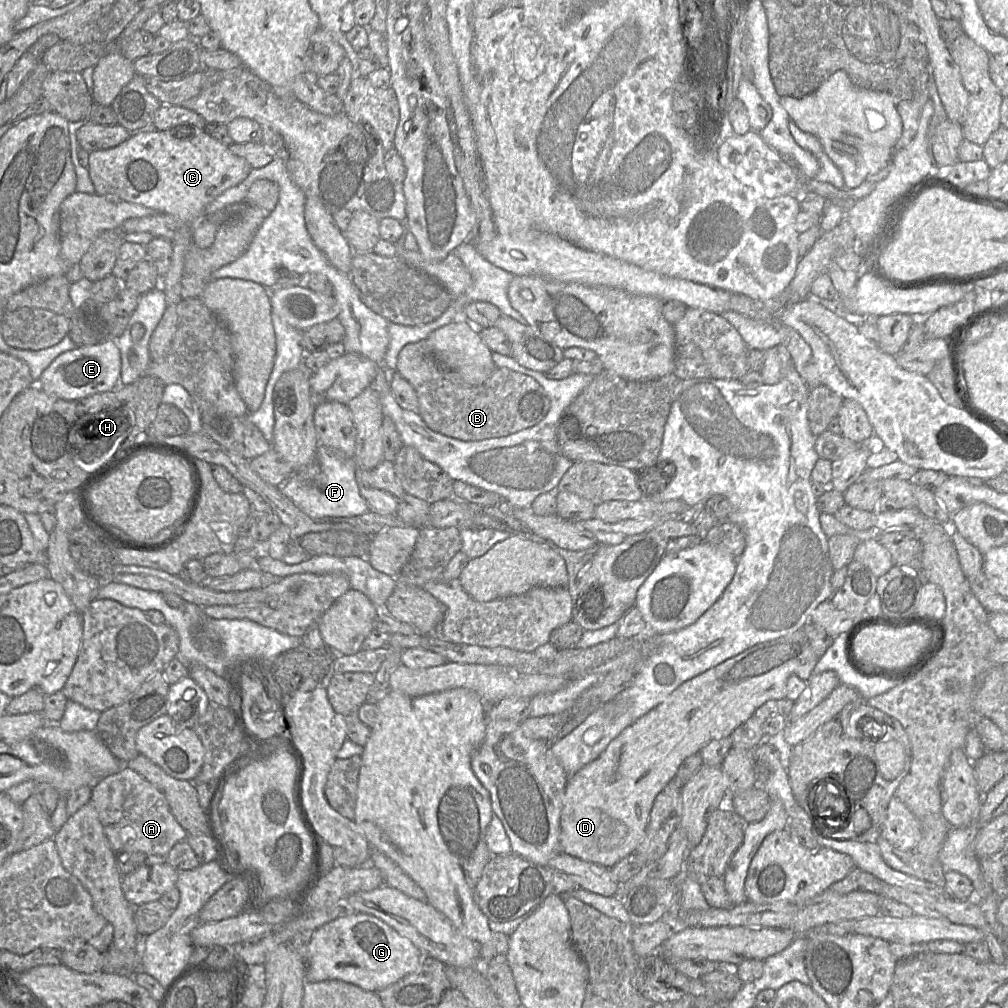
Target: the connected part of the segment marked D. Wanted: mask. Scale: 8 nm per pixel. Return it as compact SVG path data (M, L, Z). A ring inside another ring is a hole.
M800 628L777 639L756 644L682 683L663 702L626 727L595 760L568 778L560 817L561 852L607 868L634 853L645 837L656 796L676 777L682 762L699 753L710 741L729 737L765 702L784 699L790 676L807 681L819 659Z

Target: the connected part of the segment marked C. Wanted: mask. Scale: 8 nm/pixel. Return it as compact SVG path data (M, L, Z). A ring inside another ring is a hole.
M153 128L145 129L131 136L118 146L105 150L90 152L87 170L93 182L95 193L100 196L115 196L114 200L140 204L157 212L177 218L185 226L181 226L173 243L173 255L169 270L159 276L159 287L165 294L167 306L178 304L182 299L181 277L184 257L192 245L192 230L203 219L206 206L227 189L238 185L250 173L248 162L234 153L228 146L211 137L203 129L196 128L196 132L188 137L180 137L175 132L158 131Z

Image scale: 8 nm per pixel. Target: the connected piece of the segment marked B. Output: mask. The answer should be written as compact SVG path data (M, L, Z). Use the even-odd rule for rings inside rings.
M427 340L406 345L399 354L396 371L417 392L419 414L427 426L437 433L462 441L480 441L514 434L538 424L550 409L547 393L534 378L507 368L496 367L484 383L476 386L469 385L457 373L440 365Z

